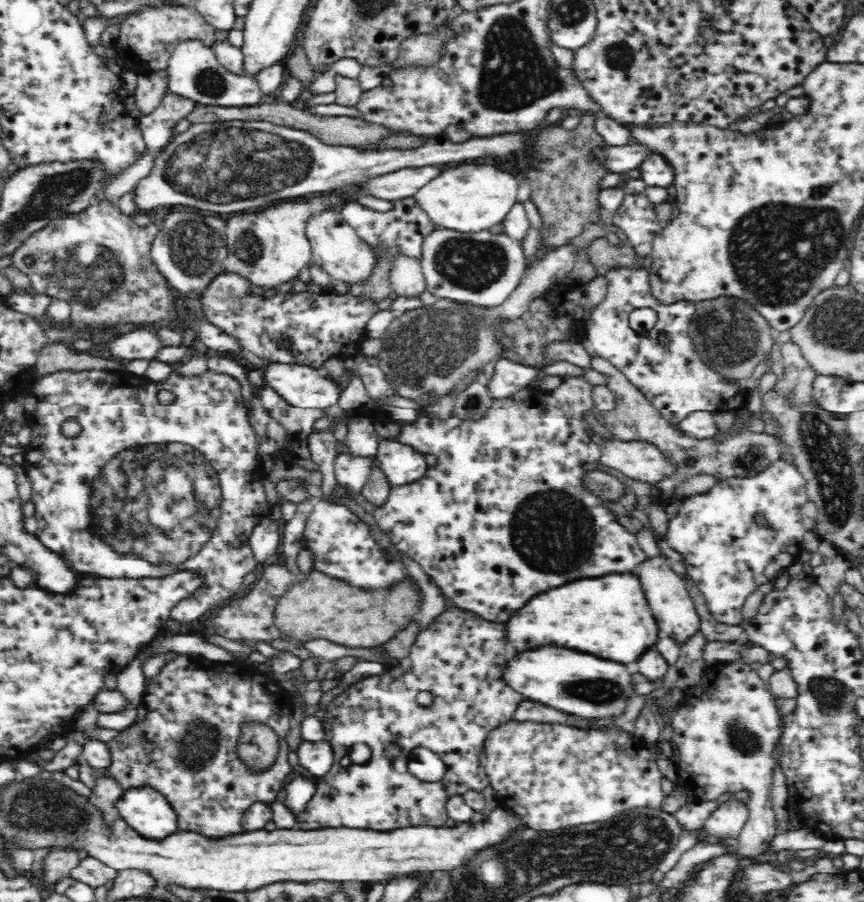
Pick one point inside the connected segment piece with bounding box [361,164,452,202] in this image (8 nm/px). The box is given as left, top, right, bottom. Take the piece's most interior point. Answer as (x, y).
(406, 182)

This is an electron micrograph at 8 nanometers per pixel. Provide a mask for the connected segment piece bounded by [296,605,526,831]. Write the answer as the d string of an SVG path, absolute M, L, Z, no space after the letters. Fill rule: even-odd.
M455 605L448 606L448 608L436 616L434 620L431 620L426 628L423 628L423 630L418 633L416 642L412 644L410 652L406 654L405 657L398 660L398 663L395 666L388 668L388 671L385 674L364 676L360 678L358 682L348 684L346 690L341 694L338 694L338 696L328 704L327 709L325 710L332 726L332 734L330 734L332 738L330 738L327 743L331 746L334 760L330 765L328 772L326 772L324 776L317 778L313 798L308 802L306 809L297 817L296 828L302 830L316 830L318 828L328 828L328 826L348 826L350 828L386 831L392 830L392 828L402 828L402 826L444 826L448 818L447 803L450 801L450 798L461 795L463 792L469 790L482 791L484 788L488 788L488 786L491 785L490 777L480 761L482 759L481 755L485 752L486 742L493 730L496 730L498 726L502 726L502 724L511 720L515 708L520 702L526 699L518 689L514 689L514 687L506 681L506 668L508 668L508 662L514 654L511 652L509 646L503 644L502 636L498 636L498 634L503 634L503 630L503 623L486 619L472 610ZM421 691L427 691L433 695L433 703L431 705L422 707L416 701L416 695ZM356 744L368 746L370 758L368 758L366 762L358 763L352 761L348 766L341 766L339 761L340 758L346 755L346 752L348 752L350 748L354 748ZM418 745L430 748L432 752L436 752L436 754L438 754L446 763L446 772L440 780L437 780L436 782L424 782L423 780L418 780L408 772L404 752L409 748ZM390 748L398 748L400 754L388 756Z

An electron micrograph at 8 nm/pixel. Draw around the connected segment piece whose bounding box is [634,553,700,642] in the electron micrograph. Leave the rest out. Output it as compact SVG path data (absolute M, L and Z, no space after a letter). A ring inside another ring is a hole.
M662 553L656 556L646 555L641 561L638 561L634 575L644 590L644 596L654 615L658 628L657 634L672 635L682 642L685 636L698 628L700 622L693 601L686 590L684 579L674 572L672 565L673 561Z

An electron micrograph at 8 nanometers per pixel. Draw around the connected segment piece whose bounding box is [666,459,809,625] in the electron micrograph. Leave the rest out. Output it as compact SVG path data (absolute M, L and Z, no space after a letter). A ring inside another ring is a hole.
M781 459L775 464L772 464L770 469L759 472L750 478L732 477L729 479L722 479L714 487L708 490L708 492L697 493L684 498L679 508L678 517L669 520L666 542L668 542L668 546L678 551L683 556L687 574L689 578L694 581L699 591L702 593L702 596L705 597L706 608L708 608L710 616L712 616L716 622L741 625L743 622L742 608L744 608L746 598L748 598L752 592L756 592L762 584L774 581L778 571L788 567L796 560L797 552L802 547L803 536L806 532L804 522L801 521L802 517L800 517L800 507L809 499L807 497L806 484L806 478L804 478L804 475L795 466ZM757 513L762 514L764 518L769 520L772 527L757 525L754 521L754 514Z

